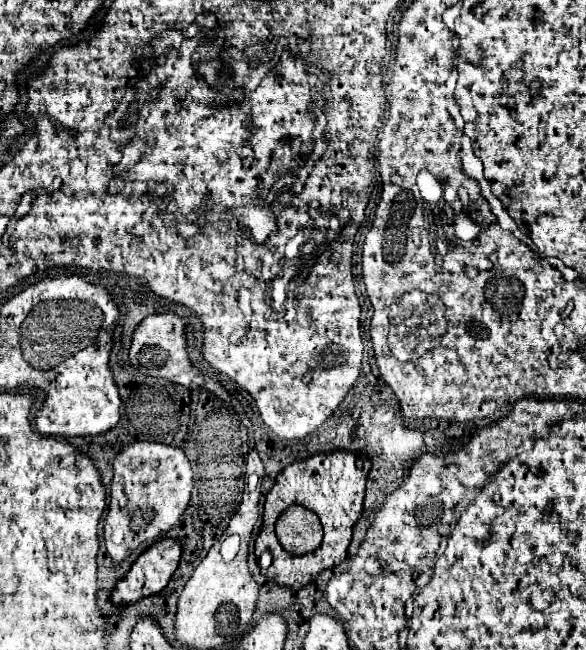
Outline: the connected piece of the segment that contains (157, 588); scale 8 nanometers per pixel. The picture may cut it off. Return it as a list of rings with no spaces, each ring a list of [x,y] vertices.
[[[164,539],[146,549],[130,567],[124,579],[110,591],[110,603],[132,605],[144,597],[160,593],[170,581],[180,561],[180,543]]]

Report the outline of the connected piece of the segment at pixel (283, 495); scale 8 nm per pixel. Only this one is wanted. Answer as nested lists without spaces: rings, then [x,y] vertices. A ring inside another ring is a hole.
[[[332,451],[332,453],[318,453],[304,461],[296,461],[276,477],[276,483],[268,495],[280,495],[280,501],[274,497],[268,497],[264,507],[278,509],[282,513],[290,505],[302,505],[314,511],[324,527],[324,541],[310,555],[292,557],[280,547],[280,585],[282,587],[302,589],[308,583],[312,583],[320,571],[340,565],[346,559],[344,545],[350,545],[352,527],[362,513],[364,485],[366,485],[368,471],[370,471],[370,461],[364,455],[348,453],[348,451]]]

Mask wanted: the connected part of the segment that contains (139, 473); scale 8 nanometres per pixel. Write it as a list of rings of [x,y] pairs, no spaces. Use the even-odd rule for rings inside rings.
[[[136,441],[118,453],[104,521],[104,543],[114,565],[124,561],[142,543],[160,541],[160,535],[166,535],[182,521],[194,487],[192,475],[190,461],[180,447]]]

